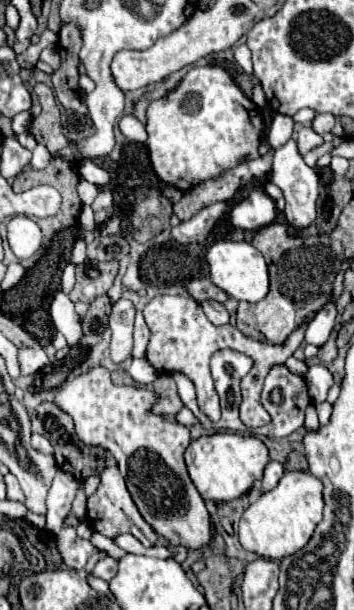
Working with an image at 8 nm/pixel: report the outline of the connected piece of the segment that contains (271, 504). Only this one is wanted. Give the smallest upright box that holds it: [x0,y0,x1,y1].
[240,471,324,559]

